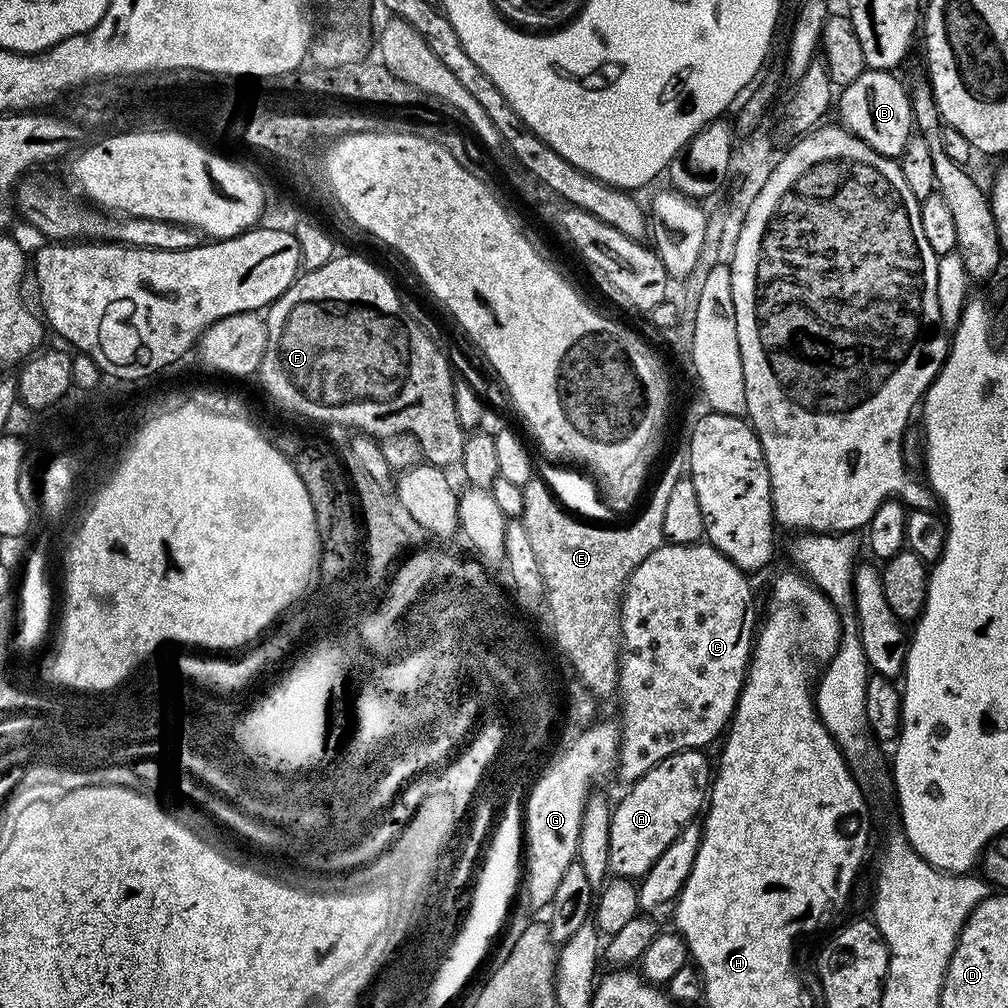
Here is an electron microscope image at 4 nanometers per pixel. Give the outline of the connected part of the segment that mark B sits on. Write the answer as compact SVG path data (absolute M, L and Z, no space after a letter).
M865 71L844 89L836 100L839 125L867 143L876 153L884 157L899 159L913 135L912 102L907 89L895 77L893 71Z

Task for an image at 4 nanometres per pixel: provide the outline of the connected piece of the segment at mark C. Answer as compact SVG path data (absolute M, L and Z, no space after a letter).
M701 542L698 544L670 544L663 543L658 550L654 550L654 554L650 554L650 558L646 558L637 568L634 570L634 574L629 578L627 584L624 586L624 594L620 602L620 635L622 637L623 647L620 649L620 663L618 665L618 697L624 703L624 709L621 710L620 716L618 715L618 727L620 730L620 753L616 755L616 767L615 771L620 772L620 776L625 782L631 782L642 778L642 774L646 774L646 770L650 770L654 766L658 766L658 762L662 762L662 758L666 758L670 754L675 752L681 752L687 748L694 748L697 750L707 749L707 744L715 738L719 737L721 733L727 729L732 715L736 713L736 703L740 697L740 687L744 684L744 674L748 670L748 661L752 654L754 647L754 629L758 624L758 612L756 616L756 600L752 597L752 584L749 577L738 566L734 566L734 562L730 562L730 558L726 558L719 550L713 548L711 544L707 542Z

